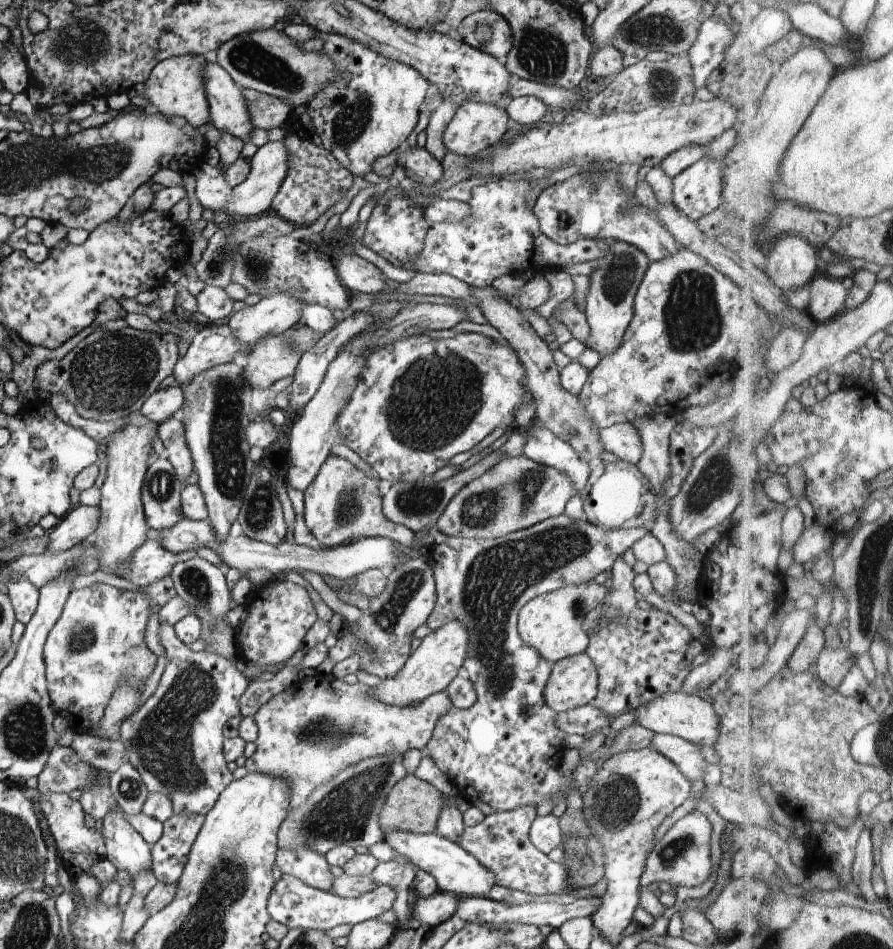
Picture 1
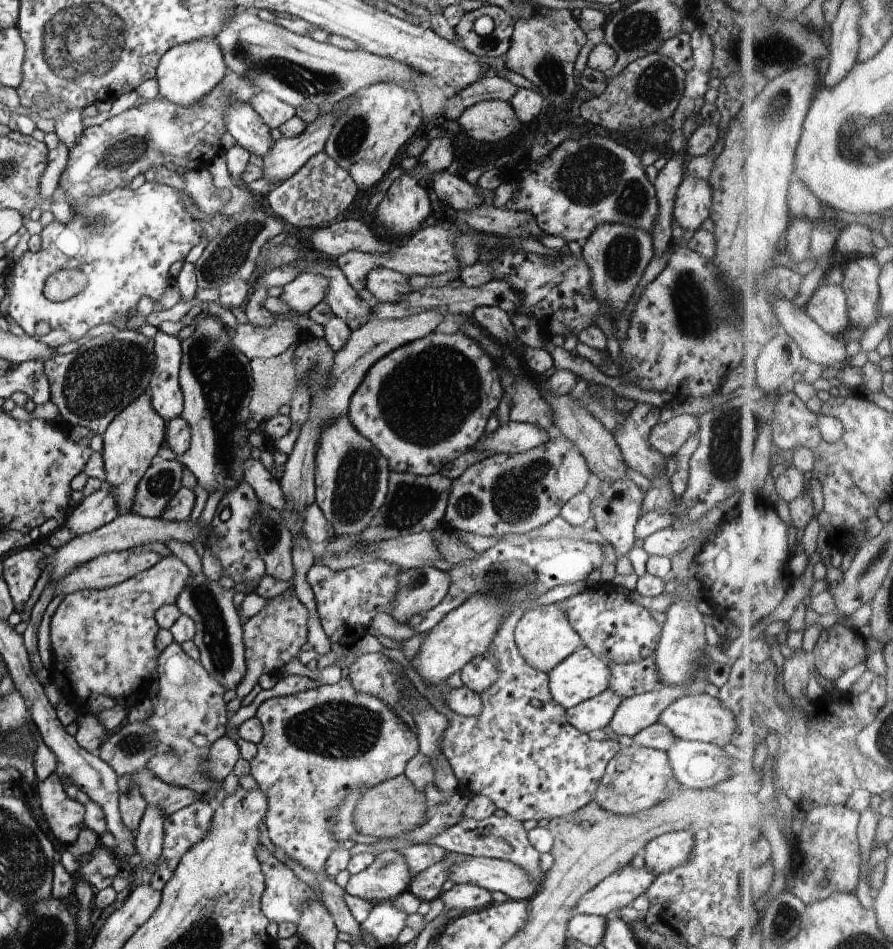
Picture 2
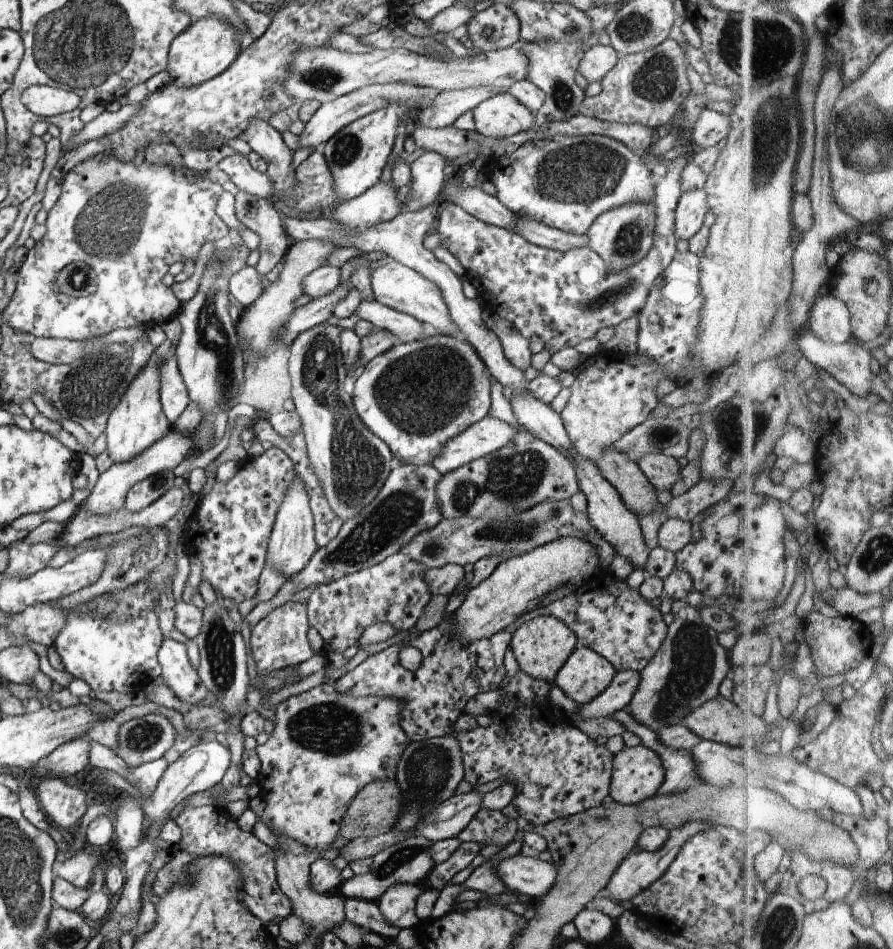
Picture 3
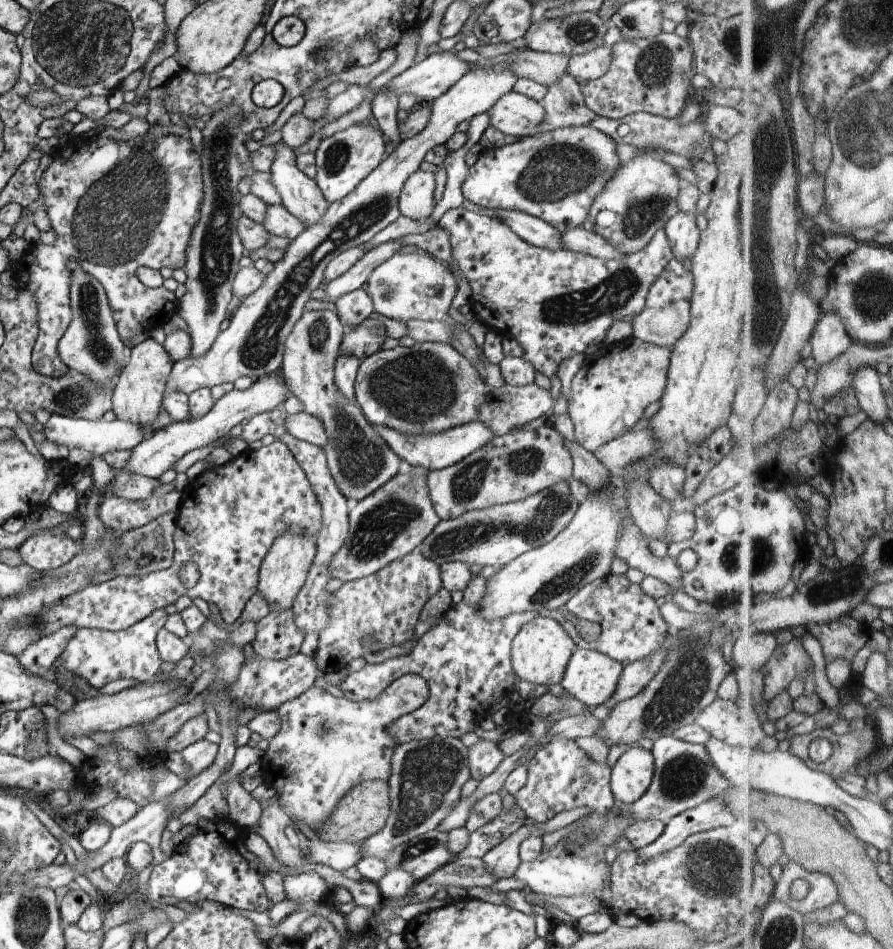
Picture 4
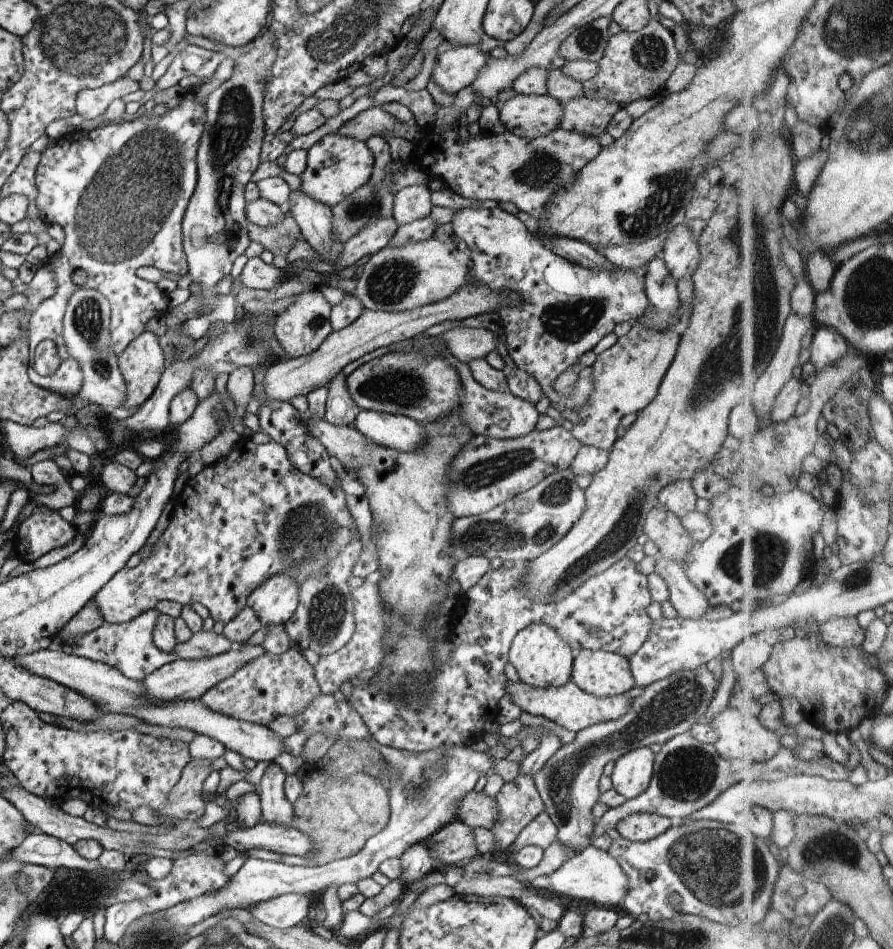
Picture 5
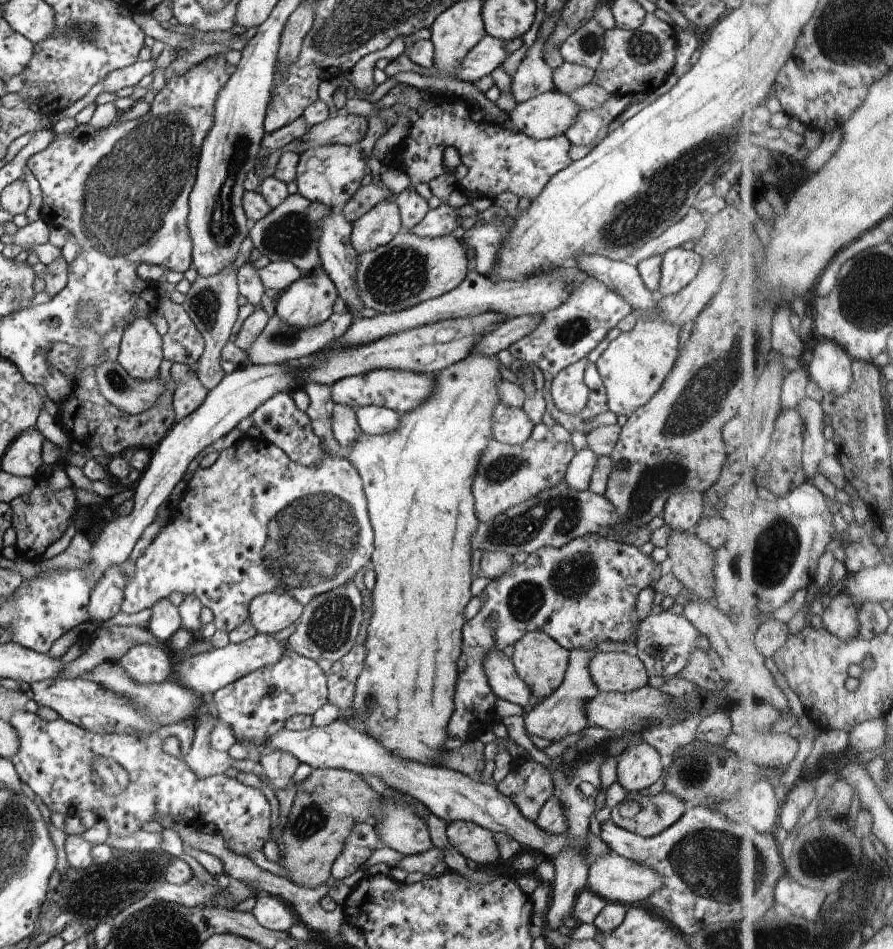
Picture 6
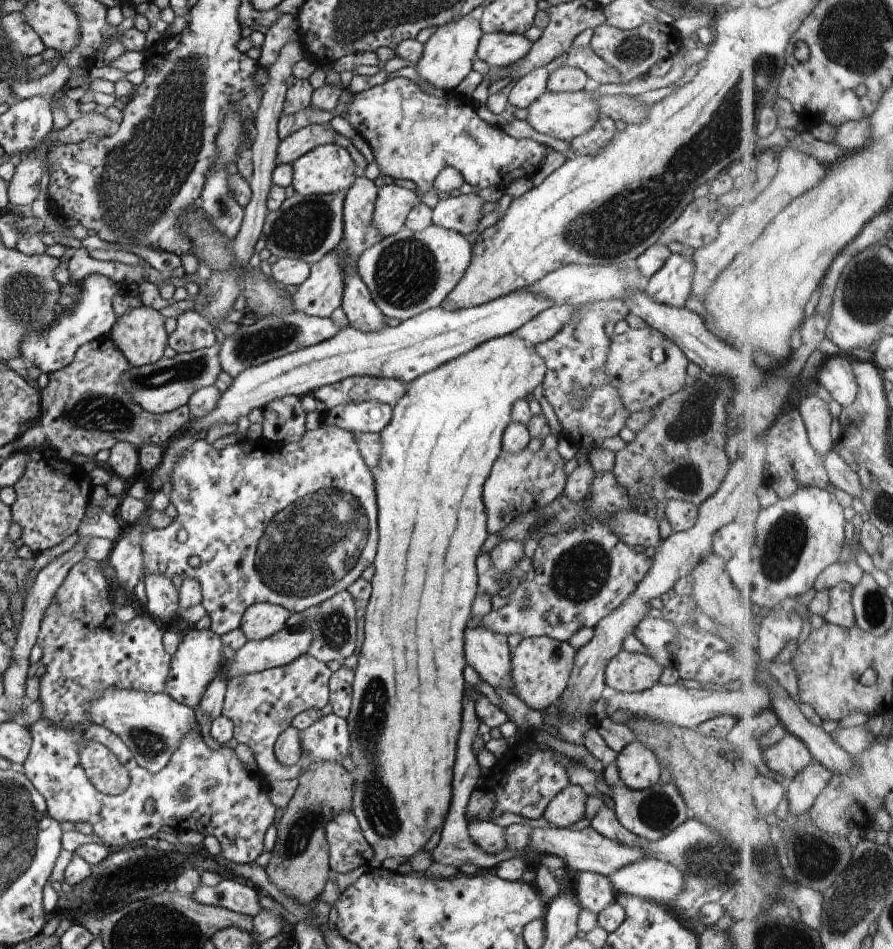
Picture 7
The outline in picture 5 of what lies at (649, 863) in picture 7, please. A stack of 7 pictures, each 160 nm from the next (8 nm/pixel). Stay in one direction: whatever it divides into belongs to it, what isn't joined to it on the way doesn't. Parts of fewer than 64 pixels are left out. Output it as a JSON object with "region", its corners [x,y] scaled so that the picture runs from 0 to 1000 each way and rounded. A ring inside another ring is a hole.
{"region":[[[663,890],[633,907],[629,913],[625,914],[623,919],[616,922],[616,927],[618,933],[615,935],[614,941],[620,945],[636,944],[643,946],[643,948],[656,948],[656,950],[665,950],[665,953],[672,953],[676,956],[692,955],[699,948],[699,944],[703,942],[703,923],[699,923],[694,910],[679,896],[666,894]]]}

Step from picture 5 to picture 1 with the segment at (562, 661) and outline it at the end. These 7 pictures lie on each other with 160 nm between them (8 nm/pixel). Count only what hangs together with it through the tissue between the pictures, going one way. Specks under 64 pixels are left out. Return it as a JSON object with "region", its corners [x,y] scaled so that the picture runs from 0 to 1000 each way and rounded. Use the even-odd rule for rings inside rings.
{"region":[[[665,610],[648,616],[636,616],[610,627],[602,627],[581,645],[579,663],[588,680],[598,682],[617,701],[630,693],[653,688],[660,672],[653,665],[653,653],[667,638],[672,638],[681,622]]]}

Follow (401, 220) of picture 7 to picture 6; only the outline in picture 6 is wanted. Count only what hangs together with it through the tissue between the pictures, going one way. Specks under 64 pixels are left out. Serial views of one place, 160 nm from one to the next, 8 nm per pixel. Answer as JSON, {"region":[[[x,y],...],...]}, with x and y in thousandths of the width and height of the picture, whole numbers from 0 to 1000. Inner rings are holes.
{"region":[[[443,205],[420,215],[394,235],[393,256],[401,268],[431,258],[450,242]]]}

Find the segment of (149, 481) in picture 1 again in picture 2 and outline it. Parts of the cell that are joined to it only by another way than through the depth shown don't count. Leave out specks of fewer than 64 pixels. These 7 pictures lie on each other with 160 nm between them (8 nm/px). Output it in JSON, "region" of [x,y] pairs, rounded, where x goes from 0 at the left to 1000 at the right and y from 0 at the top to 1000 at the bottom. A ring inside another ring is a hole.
{"region":[[[176,484],[171,487],[153,510],[148,540],[177,546],[203,513],[205,491],[199,485]]]}

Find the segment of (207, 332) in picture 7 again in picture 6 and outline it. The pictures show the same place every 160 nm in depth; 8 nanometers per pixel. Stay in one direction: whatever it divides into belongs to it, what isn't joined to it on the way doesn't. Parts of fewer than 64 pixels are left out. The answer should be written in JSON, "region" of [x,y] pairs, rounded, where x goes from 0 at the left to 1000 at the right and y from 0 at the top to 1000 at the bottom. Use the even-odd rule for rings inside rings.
{"region":[[[188,316],[177,322],[184,327],[184,334],[189,341],[188,349],[181,355],[183,377],[193,379],[193,381],[211,384],[215,388],[218,387],[230,368],[230,358],[222,345],[215,339],[213,332],[204,321]]]}

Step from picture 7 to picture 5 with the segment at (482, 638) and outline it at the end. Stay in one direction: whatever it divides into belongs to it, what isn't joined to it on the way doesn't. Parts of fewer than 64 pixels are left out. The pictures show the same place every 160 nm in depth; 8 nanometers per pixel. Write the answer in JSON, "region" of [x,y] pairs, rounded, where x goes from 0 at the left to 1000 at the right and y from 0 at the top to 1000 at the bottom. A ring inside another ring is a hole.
{"region":[[[568,715],[566,728],[570,732],[570,737],[587,750],[614,757],[614,759],[622,761],[625,765],[644,772],[663,765],[663,763],[667,763],[667,761],[694,757],[694,754],[699,754],[699,750],[703,750],[708,746],[708,737],[701,736],[699,732],[667,736],[667,733],[661,733],[652,729],[641,718],[629,724],[604,726],[582,718],[576,719]]]}

